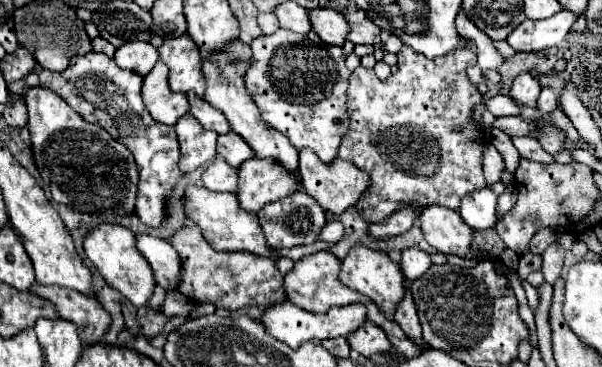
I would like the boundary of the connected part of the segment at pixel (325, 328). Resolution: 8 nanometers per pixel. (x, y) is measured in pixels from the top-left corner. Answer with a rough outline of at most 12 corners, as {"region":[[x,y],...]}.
{"region":[[291,302],[269,306],[265,332],[299,348],[347,336],[365,322],[365,306],[311,314]]}

